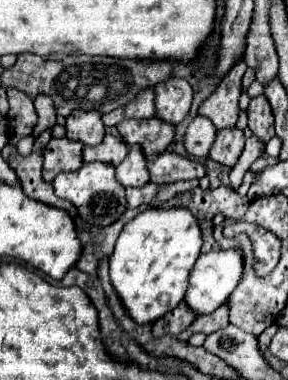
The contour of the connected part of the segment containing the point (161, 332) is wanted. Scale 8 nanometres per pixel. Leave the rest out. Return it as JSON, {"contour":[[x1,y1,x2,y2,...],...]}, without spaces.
{"contour":[[181,302,177,308,167,312,153,324,153,336,165,336,165,334,177,336,185,328,189,328,195,322,195,318,197,318,197,312,191,310,187,302]]}

